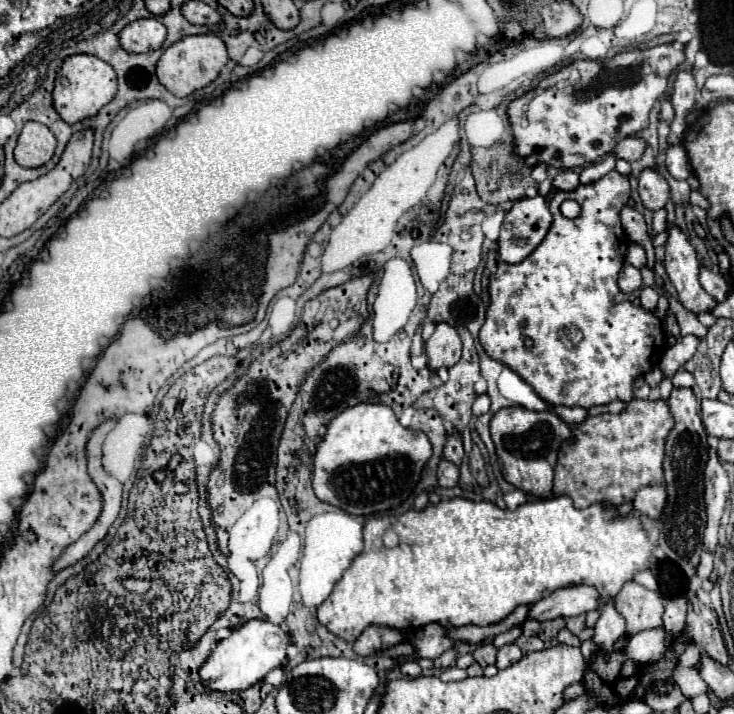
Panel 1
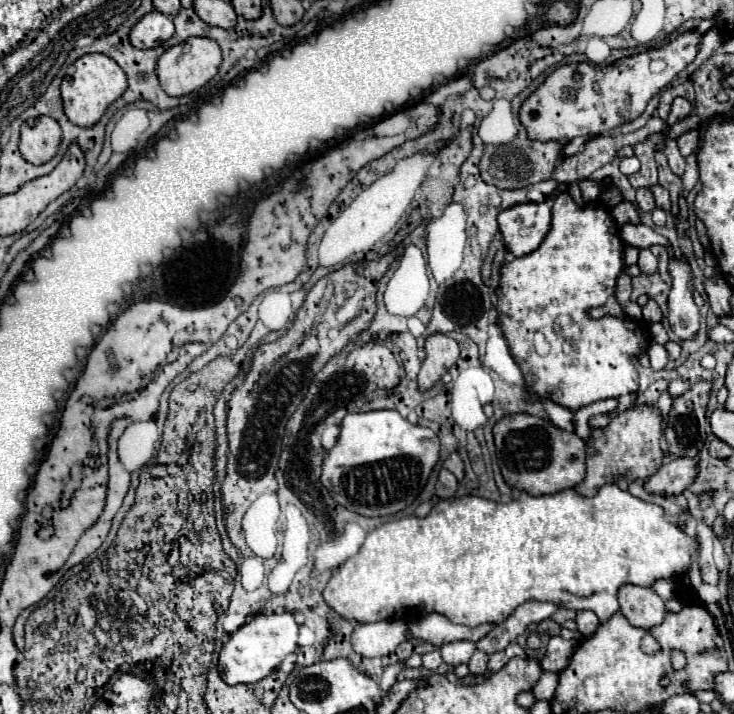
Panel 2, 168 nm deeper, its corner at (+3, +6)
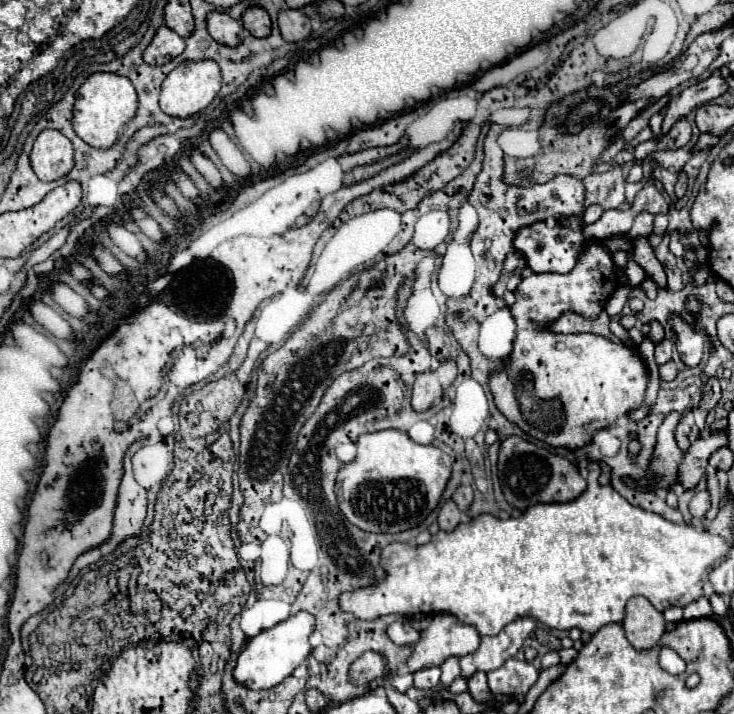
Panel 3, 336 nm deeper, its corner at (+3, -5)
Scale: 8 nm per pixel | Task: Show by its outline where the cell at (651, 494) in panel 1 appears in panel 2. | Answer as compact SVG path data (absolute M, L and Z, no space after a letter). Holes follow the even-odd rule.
M669 458L663 466L645 482L645 488L655 494L677 496L687 490L699 474L699 466L695 458Z

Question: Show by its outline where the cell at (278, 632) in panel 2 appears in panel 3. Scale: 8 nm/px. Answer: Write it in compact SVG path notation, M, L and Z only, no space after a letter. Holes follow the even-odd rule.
M299 611L291 615L287 621L277 623L275 627L265 629L259 635L251 637L237 657L237 665L233 667L233 679L247 689L271 689L279 685L309 655L311 649L307 641L309 641L309 635L313 633L313 623L315 619L311 613Z

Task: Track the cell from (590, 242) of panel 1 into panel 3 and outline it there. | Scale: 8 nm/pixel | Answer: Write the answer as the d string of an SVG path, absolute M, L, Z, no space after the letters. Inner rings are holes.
M587 241L579 253L579 263L569 273L531 273L521 279L515 289L515 303L511 305L511 315L517 323L517 335L513 341L513 353L503 375L493 379L509 379L507 385L489 385L495 397L497 409L515 425L519 425L527 435L545 441L553 447L583 447L591 441L593 431L605 429L617 421L617 417L641 407L647 389L647 369L639 355L635 355L623 343L611 343L599 335L555 335L547 331L551 319L559 319L563 311L575 311L587 319L595 319L605 303L619 287L619 277L611 253L601 241Z

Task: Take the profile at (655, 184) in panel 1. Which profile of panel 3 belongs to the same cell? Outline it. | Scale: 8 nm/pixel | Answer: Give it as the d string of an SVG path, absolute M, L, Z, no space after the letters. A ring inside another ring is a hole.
M643 211L637 215L631 231L629 231L633 237L649 237L653 233L653 215Z

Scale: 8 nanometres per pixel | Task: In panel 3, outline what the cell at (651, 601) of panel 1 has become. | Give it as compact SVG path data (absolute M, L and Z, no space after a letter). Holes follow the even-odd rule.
M633 597L625 607L623 629L635 649L649 649L655 647L665 633L665 619L645 597Z

